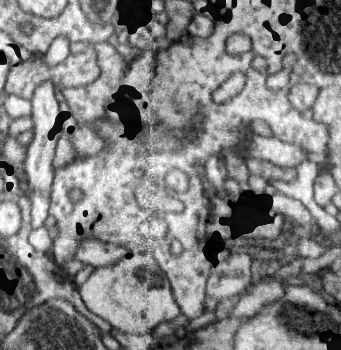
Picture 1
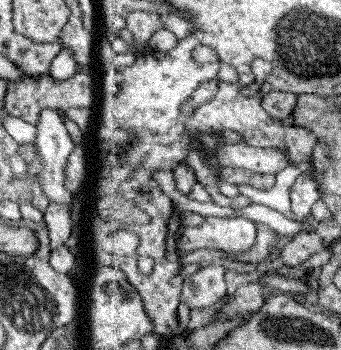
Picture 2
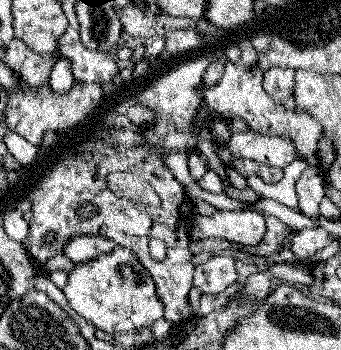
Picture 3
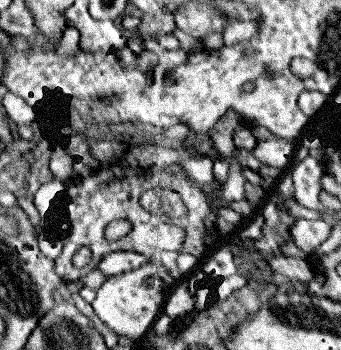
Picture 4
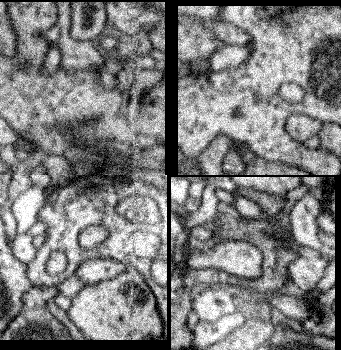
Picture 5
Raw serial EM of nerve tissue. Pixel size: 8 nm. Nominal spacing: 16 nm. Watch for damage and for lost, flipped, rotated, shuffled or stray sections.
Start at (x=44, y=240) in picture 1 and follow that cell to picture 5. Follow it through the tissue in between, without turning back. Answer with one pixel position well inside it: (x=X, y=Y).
(x=24, y=252)

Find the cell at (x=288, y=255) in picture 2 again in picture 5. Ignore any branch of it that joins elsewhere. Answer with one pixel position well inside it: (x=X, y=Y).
(x=307, y=273)

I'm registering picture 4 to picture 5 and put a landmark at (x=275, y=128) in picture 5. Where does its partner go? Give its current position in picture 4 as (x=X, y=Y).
(x=288, y=103)

